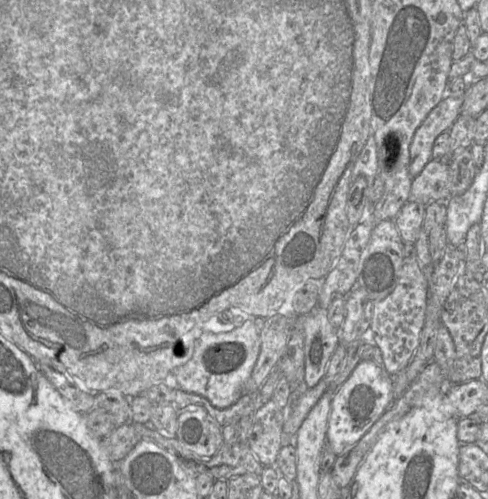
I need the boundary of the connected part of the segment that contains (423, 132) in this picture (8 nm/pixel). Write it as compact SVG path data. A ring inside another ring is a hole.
M445 95L416 129L410 144L409 174L416 177L432 159L436 138L449 131L461 114L464 96Z

